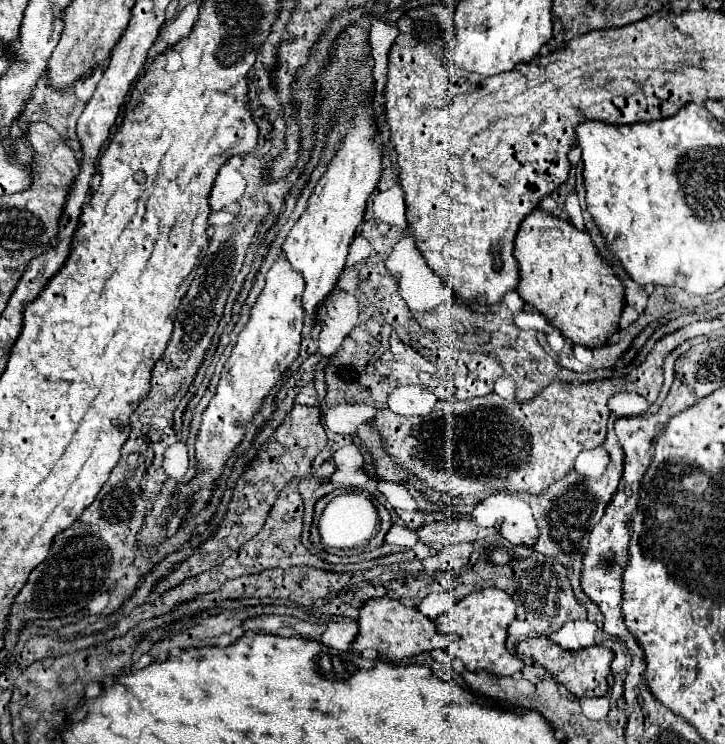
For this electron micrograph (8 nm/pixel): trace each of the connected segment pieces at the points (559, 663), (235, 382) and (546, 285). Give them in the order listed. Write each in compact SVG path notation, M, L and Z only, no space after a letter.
M527 638L517 644L517 654L519 656L531 656L535 662L539 662L547 672L553 674L553 678L563 684L569 692L573 692L577 698L595 698L595 696L605 696L609 690L607 684L607 674L611 674L611 660L613 652L609 648L601 646L591 646L583 648L577 652L561 650L557 644L553 644L549 638Z
M281 254L269 272L265 274L265 288L259 294L257 302L251 308L251 316L241 330L237 344L233 346L233 352L229 360L225 362L223 374L217 384L217 392L211 398L207 410L203 412L203 420L199 426L199 438L195 444L197 452L197 476L189 484L181 484L177 488L177 498L171 500L173 512L177 506L185 502L185 498L191 494L193 502L189 508L191 512L201 510L207 504L207 498L213 490L215 478L221 474L221 466L231 456L233 448L243 438L245 424L253 418L255 410L263 402L263 398L271 392L271 388L281 380L283 372L291 366L291 362L299 354L299 342L301 342L301 330L305 326L305 312L303 312L303 280L299 272L293 272L289 268L289 262Z
M535 208L517 230L515 258L521 270L521 282L517 286L519 296L527 304L535 306L555 328L561 330L563 336L571 338L573 344L583 344L589 348L603 346L609 334L613 334L619 328L619 318L625 304L625 286L621 278L613 272L613 266L605 258L601 258L587 230L577 230L569 220Z

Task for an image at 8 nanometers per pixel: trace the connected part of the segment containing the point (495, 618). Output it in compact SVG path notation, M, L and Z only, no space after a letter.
M485 588L455 602L449 612L445 612L435 620L435 624L441 632L453 632L459 636L449 644L446 652L451 657L459 658L467 670L471 672L485 670L495 676L513 676L515 672L523 670L523 660L511 656L505 648L507 628L513 620L515 620L515 604L513 600L509 600L507 592L501 592L497 588Z

